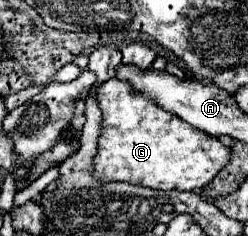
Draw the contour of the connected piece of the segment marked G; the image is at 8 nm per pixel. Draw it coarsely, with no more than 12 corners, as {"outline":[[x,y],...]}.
{"outline":[[118,78],[92,176],[198,190],[230,148]]}

